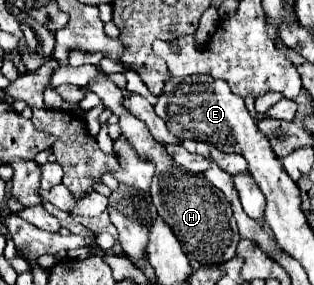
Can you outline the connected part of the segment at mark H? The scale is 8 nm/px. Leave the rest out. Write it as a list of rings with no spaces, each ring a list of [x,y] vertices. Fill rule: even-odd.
[[[108,77],[90,81],[88,89],[94,91],[102,99],[106,109],[110,109],[114,115],[120,117],[118,125],[122,129],[122,137],[126,137],[126,141],[138,153],[138,157],[156,165],[156,175],[150,187],[152,203],[158,209],[158,215],[162,217],[162,221],[168,223],[174,235],[178,237],[182,249],[188,253],[190,265],[194,269],[220,267],[230,257],[234,257],[236,245],[240,241],[240,233],[238,233],[230,203],[226,201],[224,193],[218,187],[214,187],[206,177],[200,177],[198,173],[188,173],[186,169],[182,169],[166,153],[166,149],[150,135],[148,127],[142,121],[138,121],[132,113],[128,113],[128,109],[124,109],[120,89]],[[222,225],[228,225],[228,227],[222,227]]]

